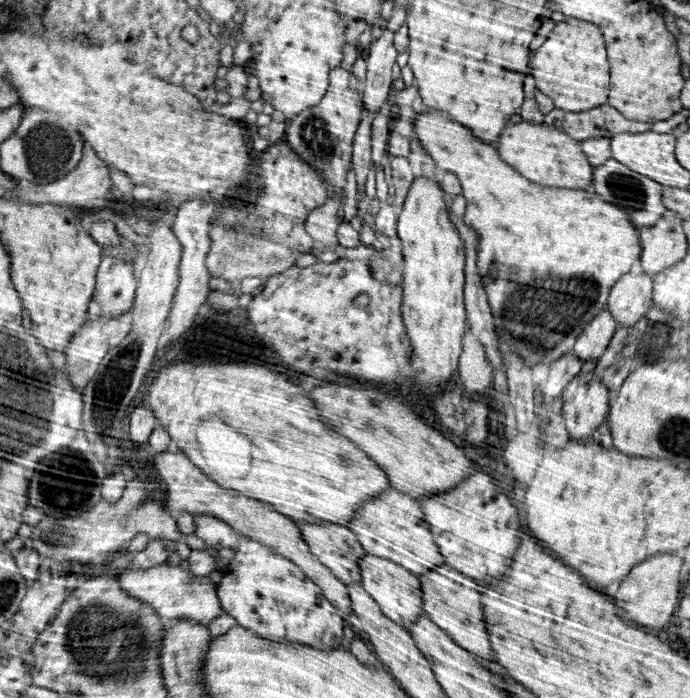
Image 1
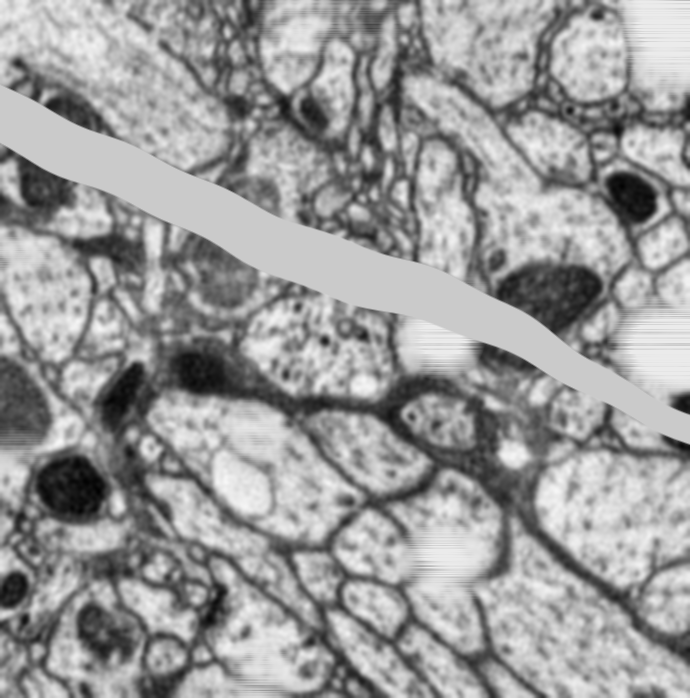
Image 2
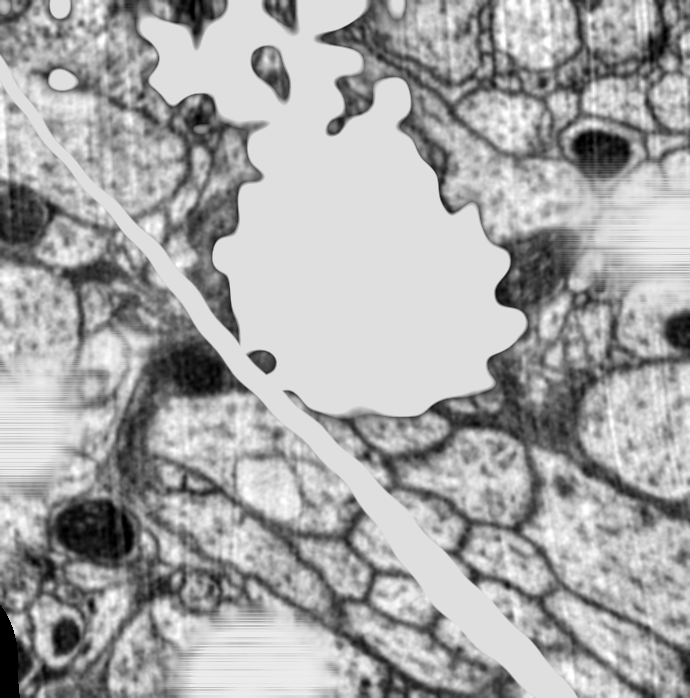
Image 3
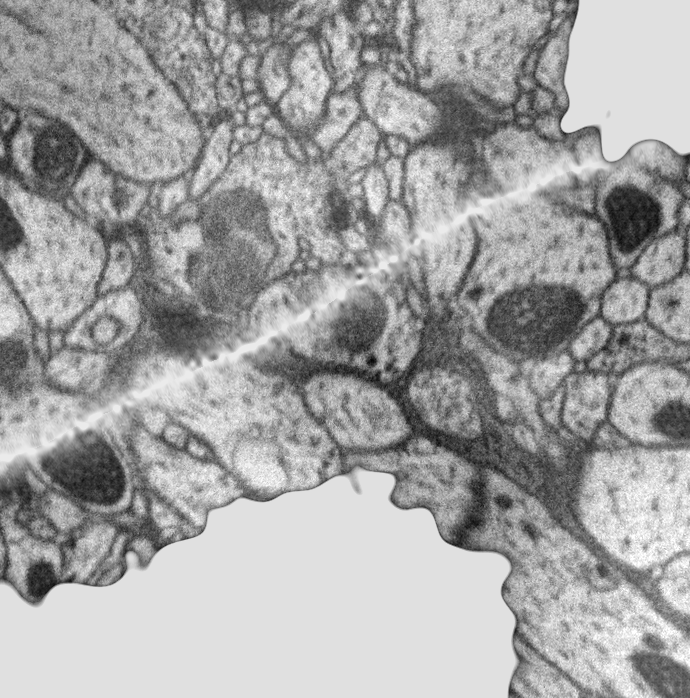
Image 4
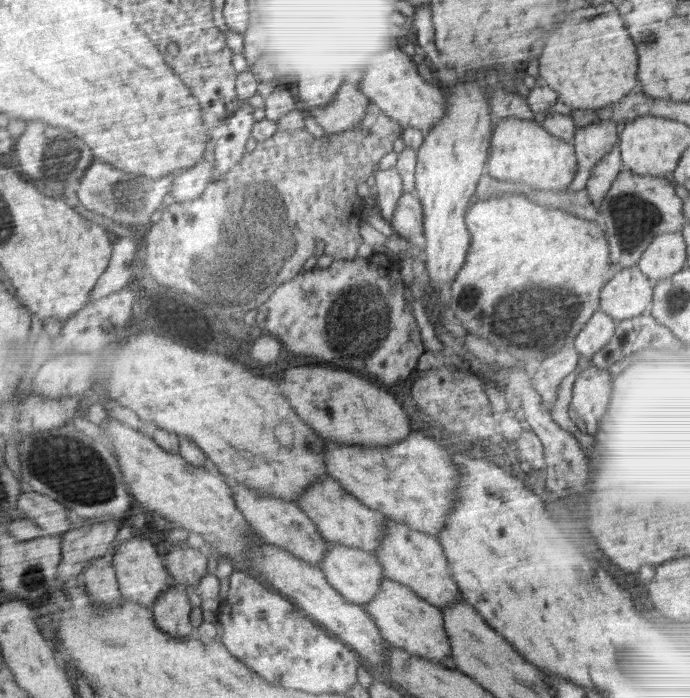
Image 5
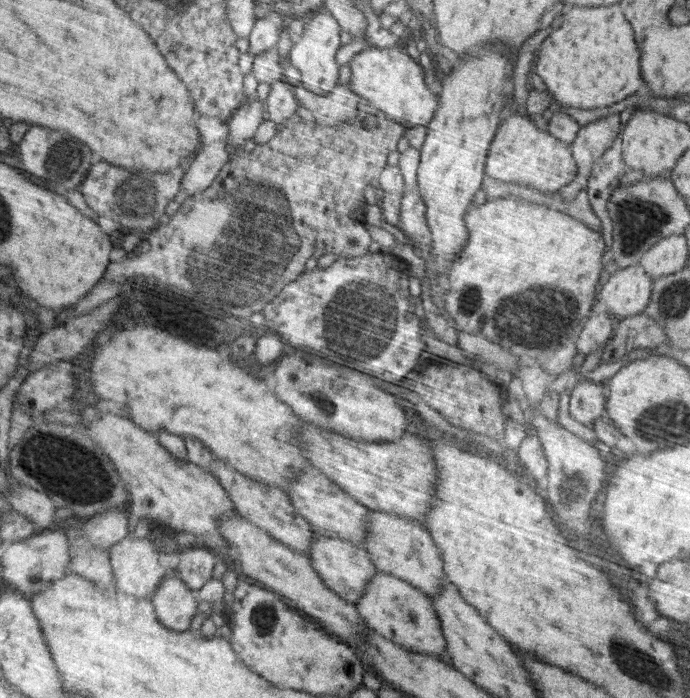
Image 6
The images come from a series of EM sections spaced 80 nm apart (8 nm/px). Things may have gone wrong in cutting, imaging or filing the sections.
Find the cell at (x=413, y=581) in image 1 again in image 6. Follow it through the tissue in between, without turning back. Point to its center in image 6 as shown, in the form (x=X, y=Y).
(x=345, y=568)

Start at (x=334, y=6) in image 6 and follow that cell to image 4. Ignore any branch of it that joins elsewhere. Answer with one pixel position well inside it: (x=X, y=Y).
(x=344, y=37)

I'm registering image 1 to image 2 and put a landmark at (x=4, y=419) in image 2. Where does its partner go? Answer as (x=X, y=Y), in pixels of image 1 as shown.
(x=5, y=404)

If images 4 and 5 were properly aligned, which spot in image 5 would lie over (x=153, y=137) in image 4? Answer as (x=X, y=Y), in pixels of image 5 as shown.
(x=162, y=136)

